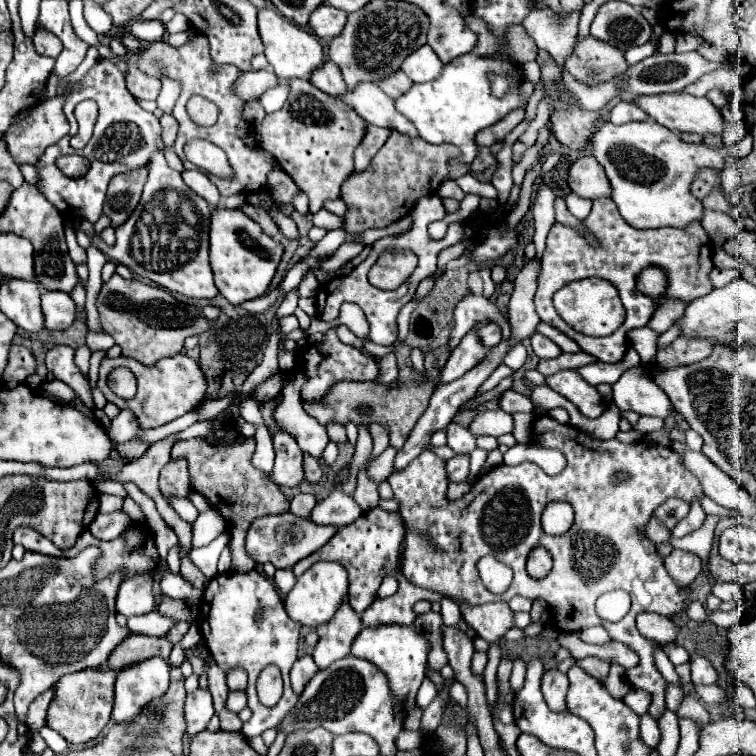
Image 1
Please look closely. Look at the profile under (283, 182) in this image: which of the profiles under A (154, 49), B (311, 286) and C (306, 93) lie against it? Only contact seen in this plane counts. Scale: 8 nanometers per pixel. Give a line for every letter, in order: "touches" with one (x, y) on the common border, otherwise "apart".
A: touches (267, 178)
B: apart
C: touches (292, 179)

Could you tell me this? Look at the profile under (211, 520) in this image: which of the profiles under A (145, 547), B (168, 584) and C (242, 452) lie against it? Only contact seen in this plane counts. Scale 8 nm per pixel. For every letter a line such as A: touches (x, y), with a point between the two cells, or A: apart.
A: apart
B: apart
C: touches (221, 517)

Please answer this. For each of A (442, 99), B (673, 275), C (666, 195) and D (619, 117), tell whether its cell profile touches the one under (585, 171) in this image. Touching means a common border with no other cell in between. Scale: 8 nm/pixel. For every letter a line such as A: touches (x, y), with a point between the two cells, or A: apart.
A: apart
B: touches (601, 197)
C: touches (603, 171)
D: apart

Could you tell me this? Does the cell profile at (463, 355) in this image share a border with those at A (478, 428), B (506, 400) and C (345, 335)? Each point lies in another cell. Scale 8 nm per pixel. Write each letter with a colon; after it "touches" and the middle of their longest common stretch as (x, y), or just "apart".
A: apart
B: apart
C: apart

